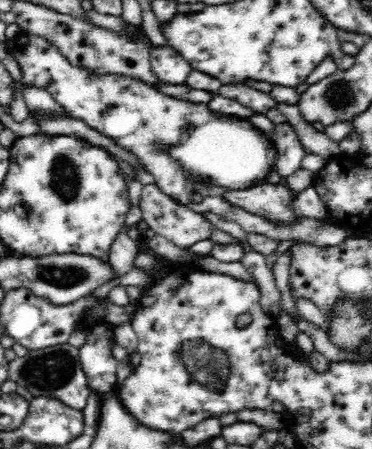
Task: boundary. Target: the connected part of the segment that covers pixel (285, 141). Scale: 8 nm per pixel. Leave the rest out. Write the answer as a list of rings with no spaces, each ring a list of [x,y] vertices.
[[[259,114],[250,118],[251,123],[256,125],[270,139],[277,150],[276,171],[283,179],[290,177],[302,168],[302,160],[308,151],[302,145],[302,139],[296,129],[286,120],[284,123],[273,123],[266,115]]]

